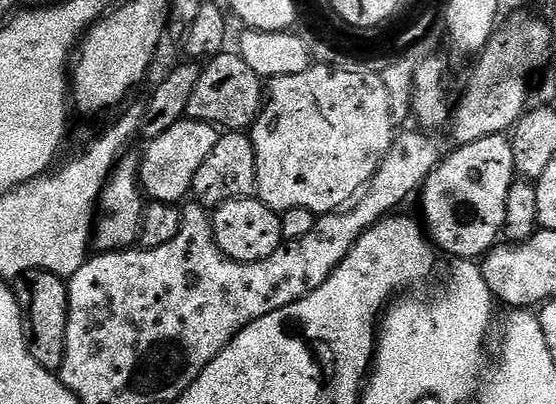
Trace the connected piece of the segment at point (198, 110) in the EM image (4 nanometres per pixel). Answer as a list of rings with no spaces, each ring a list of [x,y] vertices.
[[[222,52],[204,63],[199,84],[191,92],[191,100],[185,109],[186,115],[200,122],[224,128],[229,132],[245,132],[257,121],[263,105],[263,82],[241,58],[240,53]]]

